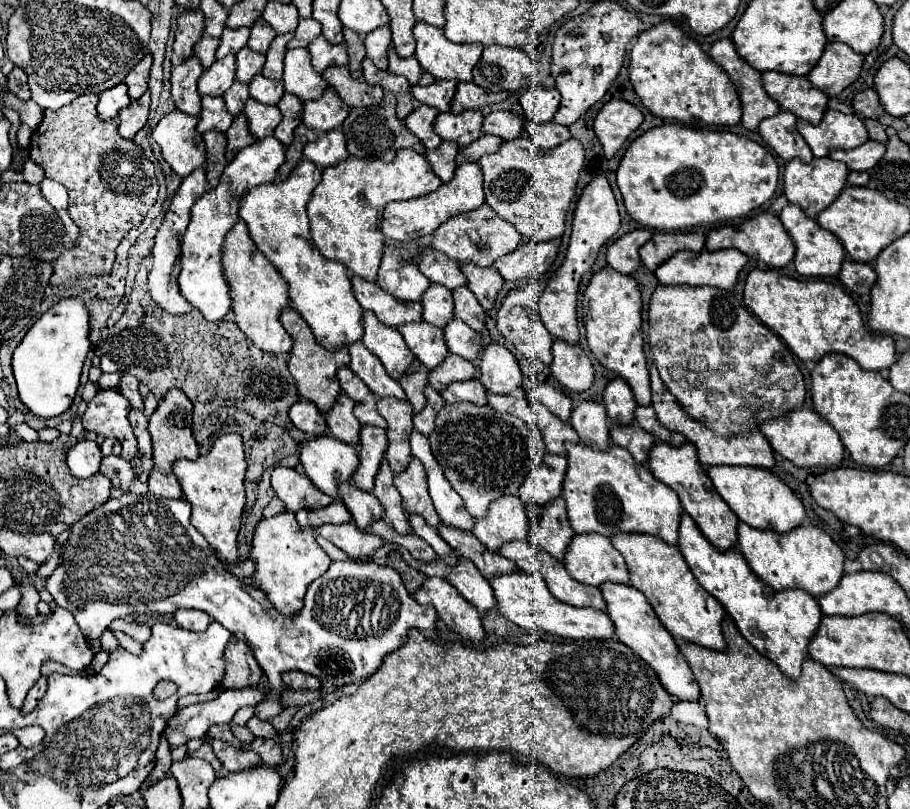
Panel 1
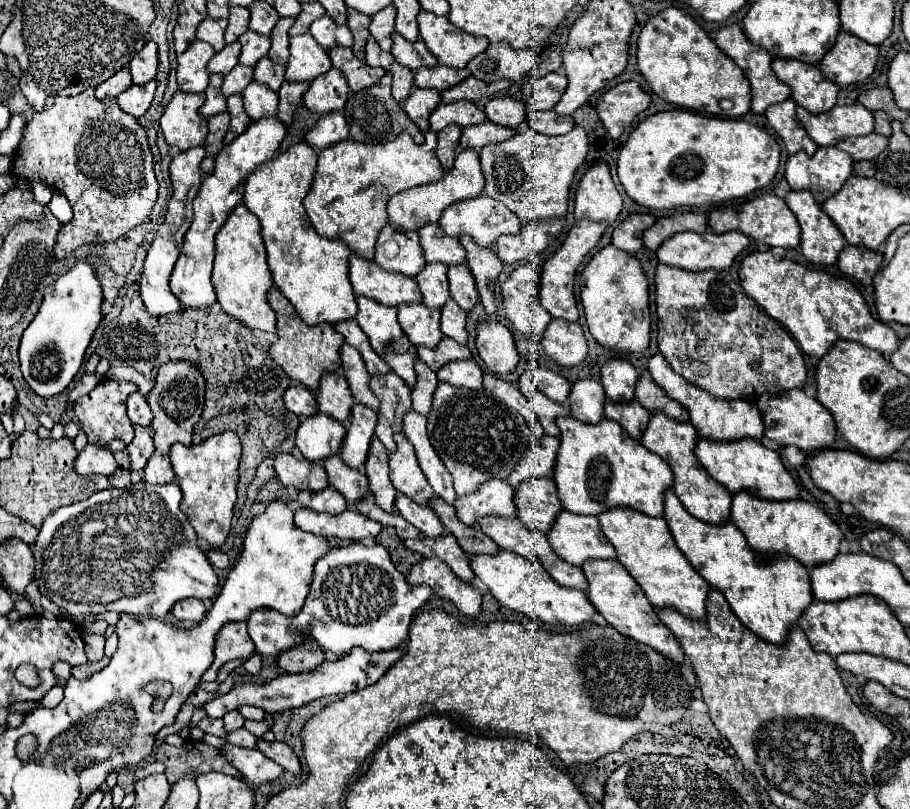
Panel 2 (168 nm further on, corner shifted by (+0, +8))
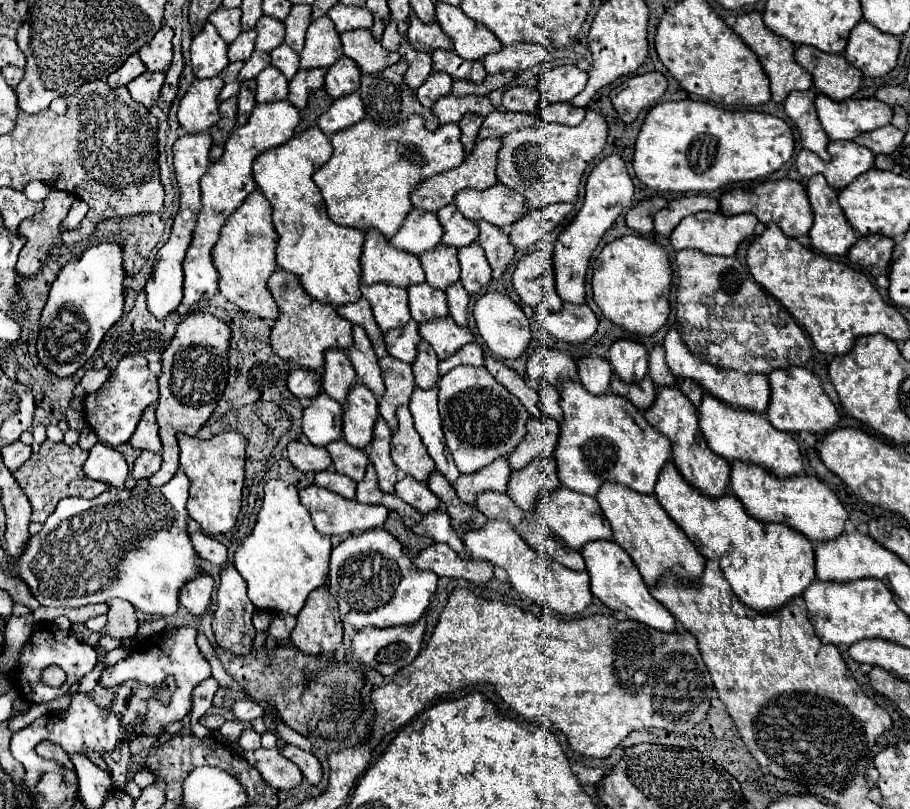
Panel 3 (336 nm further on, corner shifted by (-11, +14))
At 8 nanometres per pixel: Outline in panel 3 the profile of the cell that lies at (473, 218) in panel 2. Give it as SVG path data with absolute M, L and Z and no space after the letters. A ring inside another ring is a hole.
M494 184L488 190L462 190L454 196L454 206L460 214L472 222L486 220L498 228L512 226L516 220L528 214L526 200L506 188L504 184Z

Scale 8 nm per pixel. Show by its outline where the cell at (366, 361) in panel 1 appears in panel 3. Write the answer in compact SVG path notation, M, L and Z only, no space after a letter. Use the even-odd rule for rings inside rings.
M360 298L360 300L354 302L354 304L338 306L336 312L338 312L342 318L346 318L348 322L352 322L352 324L356 324L356 326L362 326L362 328L366 330L366 334L368 334L368 338L370 338L370 342L372 342L374 352L376 352L378 358L384 358L384 356L388 354L388 350L384 348L384 336L382 336L376 320L374 320L374 316L372 316L370 304L368 304L364 298Z

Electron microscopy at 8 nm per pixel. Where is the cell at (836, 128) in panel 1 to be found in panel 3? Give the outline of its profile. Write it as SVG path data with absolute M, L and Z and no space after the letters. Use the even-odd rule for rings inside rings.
M818 94L814 106L830 140L852 140L858 134L886 126L892 120L892 108L876 98L834 102L828 96Z

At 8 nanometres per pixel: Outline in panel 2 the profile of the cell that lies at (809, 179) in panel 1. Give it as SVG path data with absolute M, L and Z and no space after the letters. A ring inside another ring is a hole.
M817 148L815 156L799 152L789 156L785 180L791 190L809 190L819 204L837 194L853 174L853 158L839 148Z

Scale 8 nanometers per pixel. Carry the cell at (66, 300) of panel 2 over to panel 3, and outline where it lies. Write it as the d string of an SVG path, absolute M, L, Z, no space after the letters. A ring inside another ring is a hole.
M98 244L88 248L78 260L70 260L54 280L48 302L40 316L40 334L36 340L38 360L48 372L68 378L96 352L104 334L122 316L124 308L124 268L122 248L118 244Z

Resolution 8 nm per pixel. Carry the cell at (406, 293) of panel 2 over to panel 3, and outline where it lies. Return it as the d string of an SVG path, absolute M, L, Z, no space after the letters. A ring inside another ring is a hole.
M370 230L362 246L362 284L392 284L398 288L408 288L410 284L424 282L424 270L418 256L396 250L388 240Z

